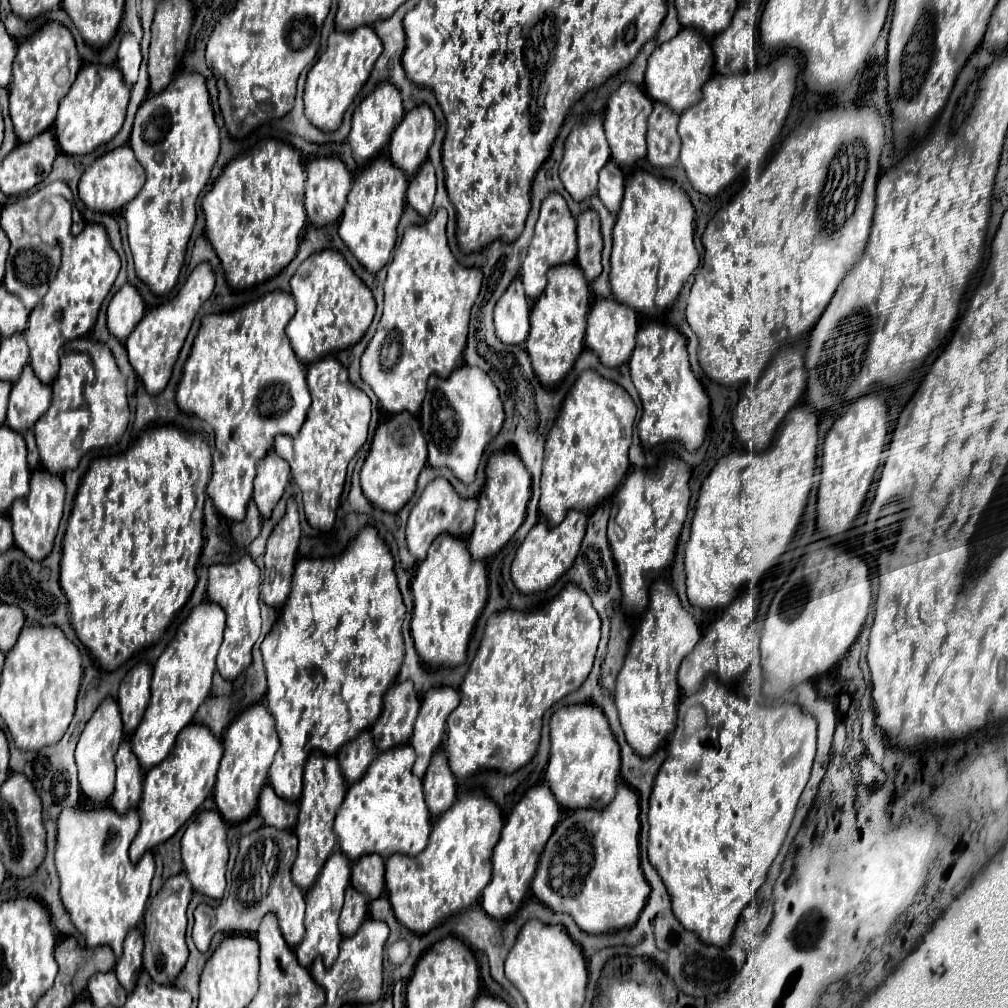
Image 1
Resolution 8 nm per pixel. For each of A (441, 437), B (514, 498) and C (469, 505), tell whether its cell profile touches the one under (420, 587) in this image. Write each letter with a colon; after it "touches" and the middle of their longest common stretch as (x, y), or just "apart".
A: apart
B: touches (470, 554)
C: touches (436, 538)

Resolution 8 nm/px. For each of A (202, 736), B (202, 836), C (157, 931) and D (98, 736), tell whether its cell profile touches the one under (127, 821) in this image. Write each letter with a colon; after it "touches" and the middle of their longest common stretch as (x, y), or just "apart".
A: touches (132, 842)
B: apart
C: touches (145, 912)
D: touches (93, 803)

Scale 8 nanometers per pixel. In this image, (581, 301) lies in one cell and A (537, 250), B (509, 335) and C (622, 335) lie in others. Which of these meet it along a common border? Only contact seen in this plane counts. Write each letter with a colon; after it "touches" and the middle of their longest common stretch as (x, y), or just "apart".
A: touches (546, 278)
B: touches (529, 324)
C: touches (586, 325)

